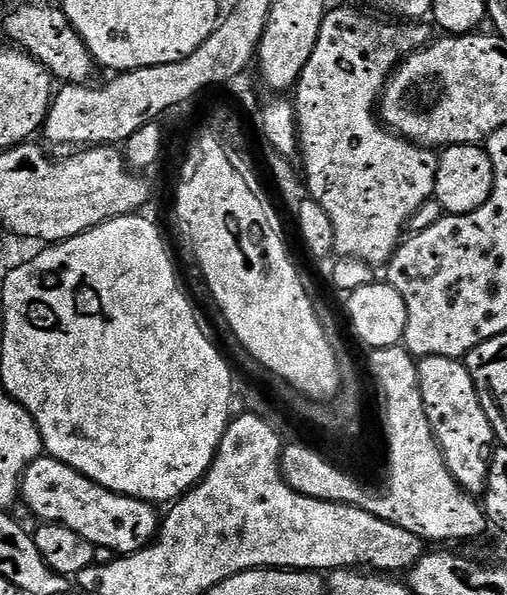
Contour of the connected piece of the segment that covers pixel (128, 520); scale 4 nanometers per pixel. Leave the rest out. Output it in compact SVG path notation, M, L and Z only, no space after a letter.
M49 457L34 460L23 471L20 499L34 510L38 521L62 523L68 529L76 529L76 533L94 544L95 548L114 551L110 553L118 557L147 547L157 536L160 526L160 515L154 512L157 511L155 504L104 489L67 463Z

